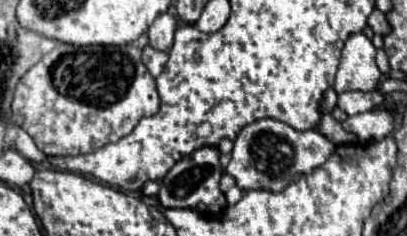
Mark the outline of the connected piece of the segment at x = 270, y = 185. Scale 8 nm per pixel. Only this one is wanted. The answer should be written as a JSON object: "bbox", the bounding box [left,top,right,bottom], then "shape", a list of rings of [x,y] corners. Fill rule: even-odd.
{"bbox":[227,119,335,191],"shape":[[[259,119],[243,127],[243,131],[233,141],[227,173],[237,181],[237,187],[241,191],[283,191],[291,181],[295,181],[295,177],[305,175],[315,167],[321,167],[333,151],[335,145],[315,129],[297,131],[291,125],[277,119]]]}

